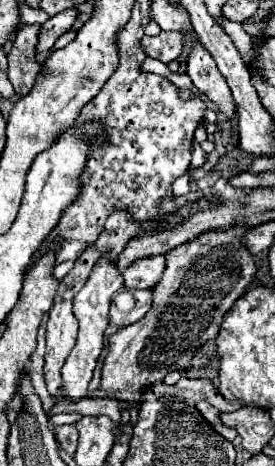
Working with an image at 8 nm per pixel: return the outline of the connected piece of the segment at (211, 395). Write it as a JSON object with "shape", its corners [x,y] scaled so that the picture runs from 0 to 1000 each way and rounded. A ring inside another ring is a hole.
{"shape":[[[658,811],[636,828],[607,828],[600,820],[556,824],[556,841],[578,850],[651,850],[658,858],[709,867],[724,858],[760,858],[760,867],[789,871],[804,884],[847,884],[862,876],[884,871],[884,863],[825,863],[818,854],[804,854],[804,845],[782,837],[782,828],[767,828],[760,815],[731,811],[731,815],[687,815],[687,811]]]}

